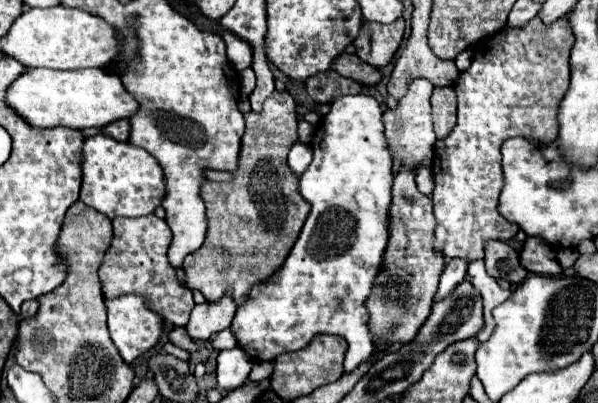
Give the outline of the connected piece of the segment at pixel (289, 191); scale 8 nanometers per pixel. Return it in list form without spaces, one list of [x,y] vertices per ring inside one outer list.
[[[274,92],[262,106],[262,112],[246,112],[246,132],[242,136],[242,148],[238,156],[238,168],[232,172],[232,180],[228,182],[210,182],[206,180],[200,188],[200,196],[206,204],[206,218],[208,218],[208,232],[204,244],[184,258],[184,272],[186,272],[186,286],[190,290],[200,290],[206,300],[220,302],[228,292],[232,292],[232,300],[236,306],[248,300],[252,286],[266,282],[274,276],[284,260],[288,258],[304,220],[310,212],[308,202],[300,198],[296,192],[298,176],[288,168],[287,156],[290,148],[298,142],[298,114],[296,104],[288,92]]]

